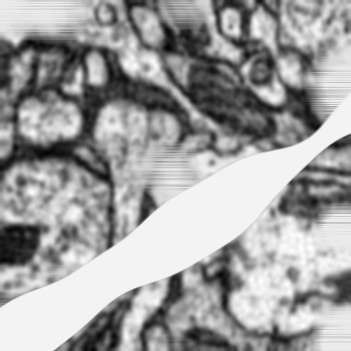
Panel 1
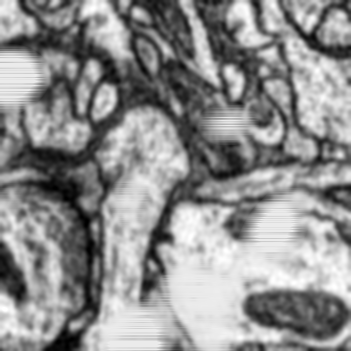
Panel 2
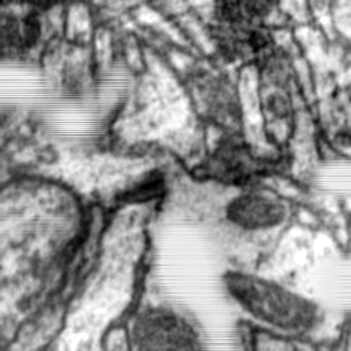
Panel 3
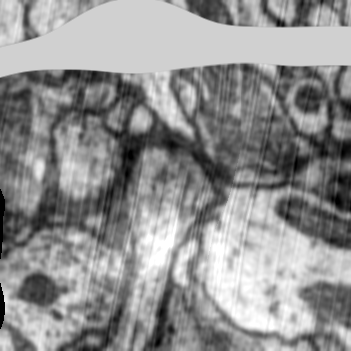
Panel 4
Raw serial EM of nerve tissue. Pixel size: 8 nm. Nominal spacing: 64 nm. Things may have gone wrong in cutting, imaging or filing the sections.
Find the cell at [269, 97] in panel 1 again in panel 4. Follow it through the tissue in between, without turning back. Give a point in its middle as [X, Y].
[306, 97]

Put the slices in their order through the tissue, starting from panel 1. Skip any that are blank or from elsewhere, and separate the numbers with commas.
1, 4, 2, 3

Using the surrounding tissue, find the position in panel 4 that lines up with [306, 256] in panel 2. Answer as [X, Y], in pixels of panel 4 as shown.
[346, 254]

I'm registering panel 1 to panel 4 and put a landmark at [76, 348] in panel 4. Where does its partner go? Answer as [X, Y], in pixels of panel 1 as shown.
[88, 336]

